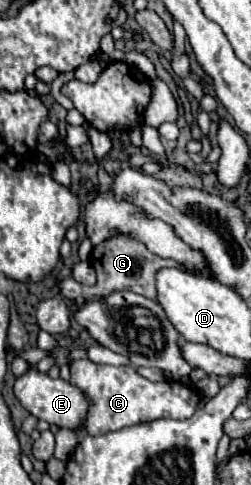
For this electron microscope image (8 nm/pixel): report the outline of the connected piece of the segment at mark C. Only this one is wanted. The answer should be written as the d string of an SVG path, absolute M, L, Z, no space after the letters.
M80 359L70 363L70 383L84 389L90 401L86 431L90 435L102 435L108 431L118 431L122 427L132 427L138 423L148 423L156 419L188 419L194 415L198 407L198 391L188 389L178 381L148 381L138 375L132 365L98 365L88 359Z

